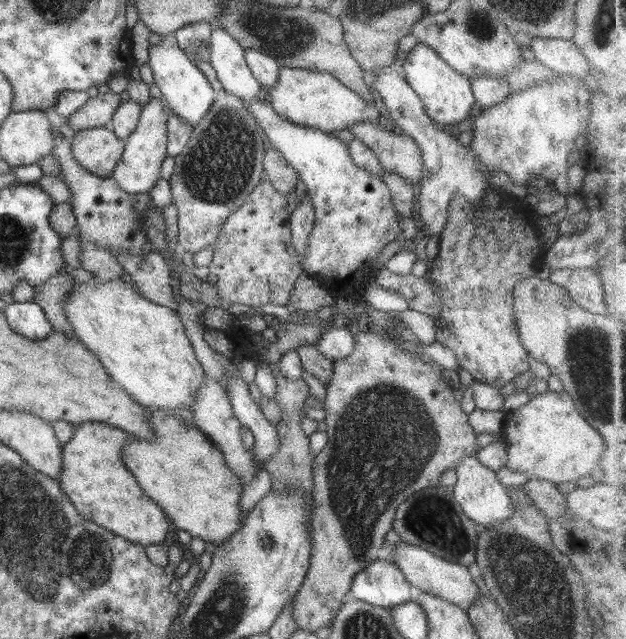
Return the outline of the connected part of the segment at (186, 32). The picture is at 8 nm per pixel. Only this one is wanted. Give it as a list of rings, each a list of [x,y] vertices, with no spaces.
[[[192,23],[172,34],[177,47],[193,62],[208,62],[209,38],[215,26],[206,23]]]

